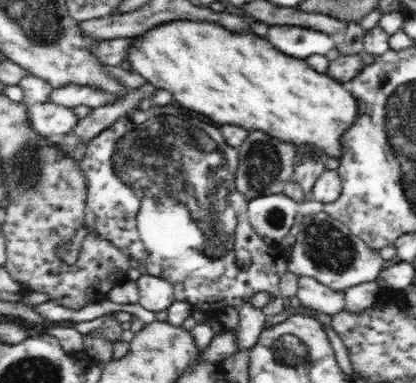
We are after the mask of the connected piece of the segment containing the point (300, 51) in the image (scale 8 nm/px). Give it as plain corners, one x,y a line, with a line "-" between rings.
291,25
270,27
267,39
279,52
303,60
311,54
331,56
337,47
323,32

